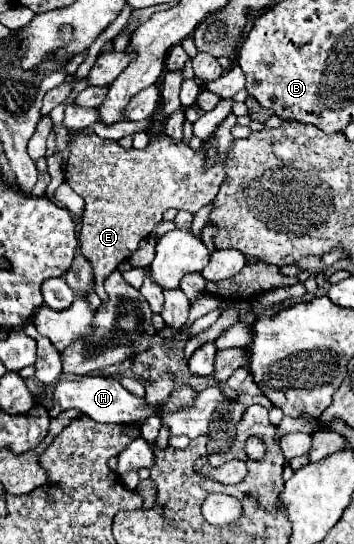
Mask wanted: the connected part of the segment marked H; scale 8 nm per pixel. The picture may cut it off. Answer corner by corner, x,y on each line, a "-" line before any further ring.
83,376
79,380
61,380
61,382
55,384
55,390
53,390
53,410
49,410
49,414
57,416
63,410
77,408
85,416
89,416
91,420
101,422
101,424
127,424
127,422
133,422
133,420
143,420
143,418
149,418
153,414
159,414
159,410
179,410
179,404
191,404
191,402
195,402
195,394
197,392
191,390
189,386
181,386
165,402
161,402
155,408
149,408
145,404
145,398
133,396
115,378

